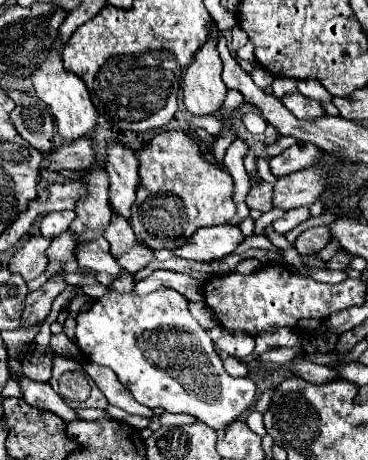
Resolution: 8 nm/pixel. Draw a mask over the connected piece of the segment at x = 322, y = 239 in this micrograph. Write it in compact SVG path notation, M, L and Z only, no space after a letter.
M316 226L310 230L304 230L298 240L294 242L298 254L306 254L310 250L322 250L330 242L330 228L328 226Z

